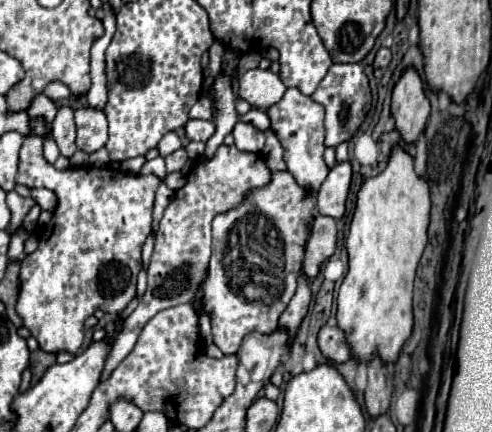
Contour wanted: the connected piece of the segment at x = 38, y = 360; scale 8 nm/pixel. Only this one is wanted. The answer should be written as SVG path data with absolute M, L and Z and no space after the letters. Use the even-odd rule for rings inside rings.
M41 349L31 353L31 371L33 371L33 379L31 385L37 385L39 379L43 377L43 373L55 363L55 355L53 353L45 353Z

